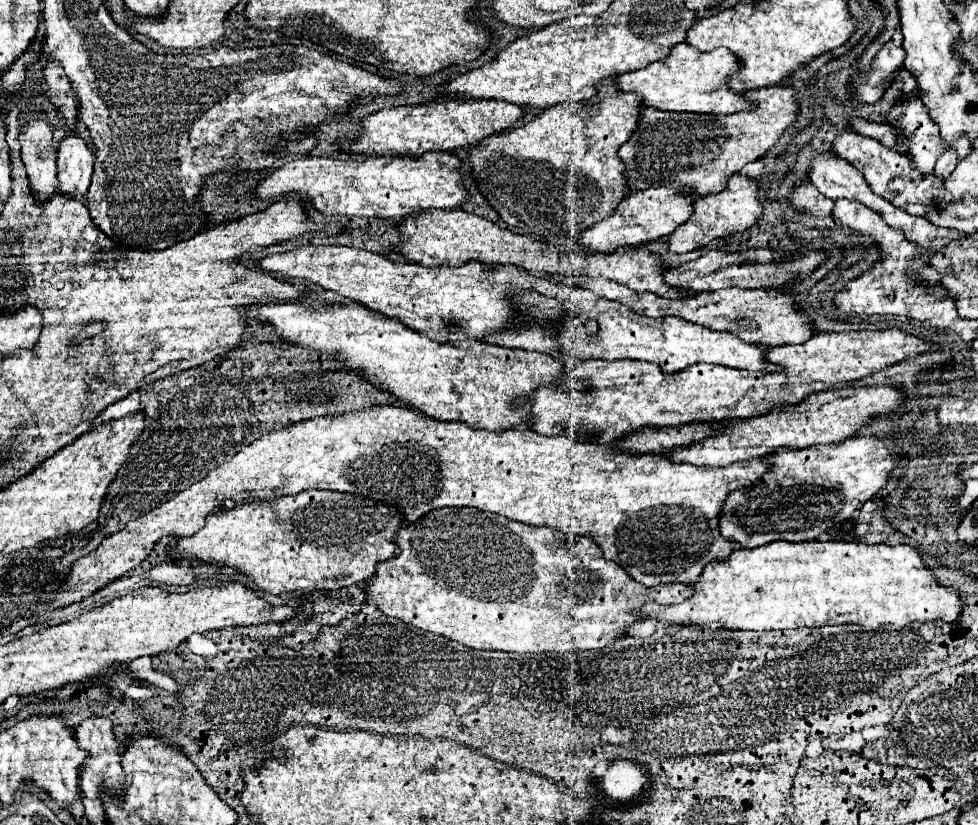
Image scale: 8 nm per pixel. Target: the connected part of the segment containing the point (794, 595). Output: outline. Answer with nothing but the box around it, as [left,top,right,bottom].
[642,541,962,629]

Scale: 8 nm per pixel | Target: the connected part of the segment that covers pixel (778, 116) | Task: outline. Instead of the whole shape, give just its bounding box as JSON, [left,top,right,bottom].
[620,85,798,195]

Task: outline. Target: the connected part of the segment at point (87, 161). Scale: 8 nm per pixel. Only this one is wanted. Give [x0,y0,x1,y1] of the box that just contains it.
[58,135,96,199]

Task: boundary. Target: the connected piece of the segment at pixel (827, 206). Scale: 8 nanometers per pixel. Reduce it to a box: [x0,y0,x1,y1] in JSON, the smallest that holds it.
[790,181,834,219]

